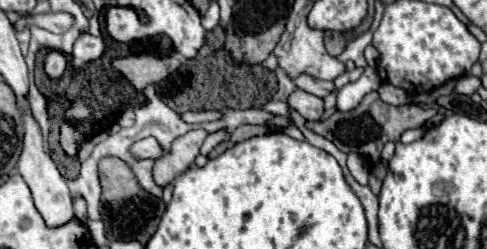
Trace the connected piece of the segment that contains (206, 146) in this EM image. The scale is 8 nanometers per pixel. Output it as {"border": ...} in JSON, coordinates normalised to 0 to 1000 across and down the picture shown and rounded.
{"border":[[[448,522],[448,530],[435,530],[435,538],[427,538],[427,554],[419,562],[419,578],[415,578],[415,602],[411,602],[411,618],[419,618],[419,627],[427,627],[427,610],[435,602],[435,594],[444,594],[452,570],[460,570],[468,554],[468,530],[464,522]]]}

